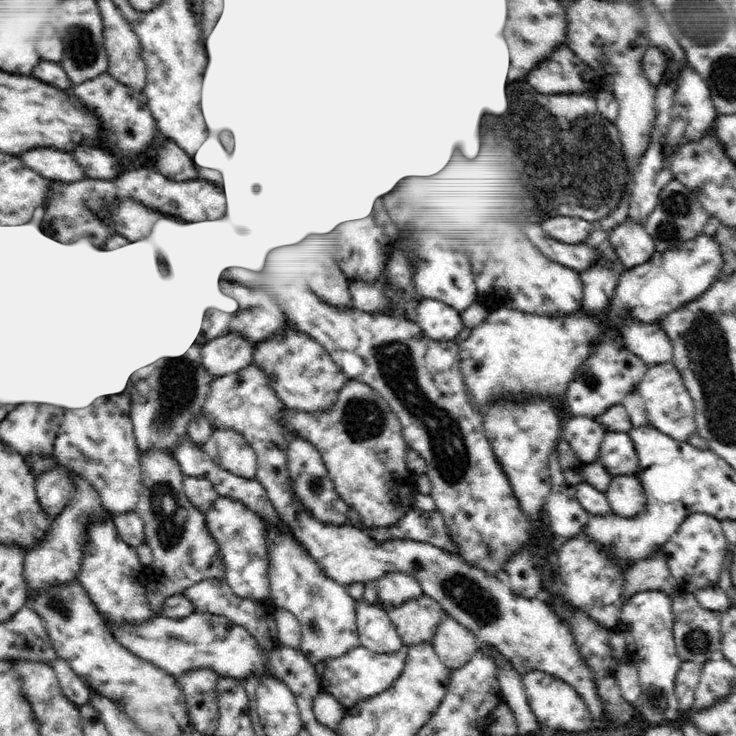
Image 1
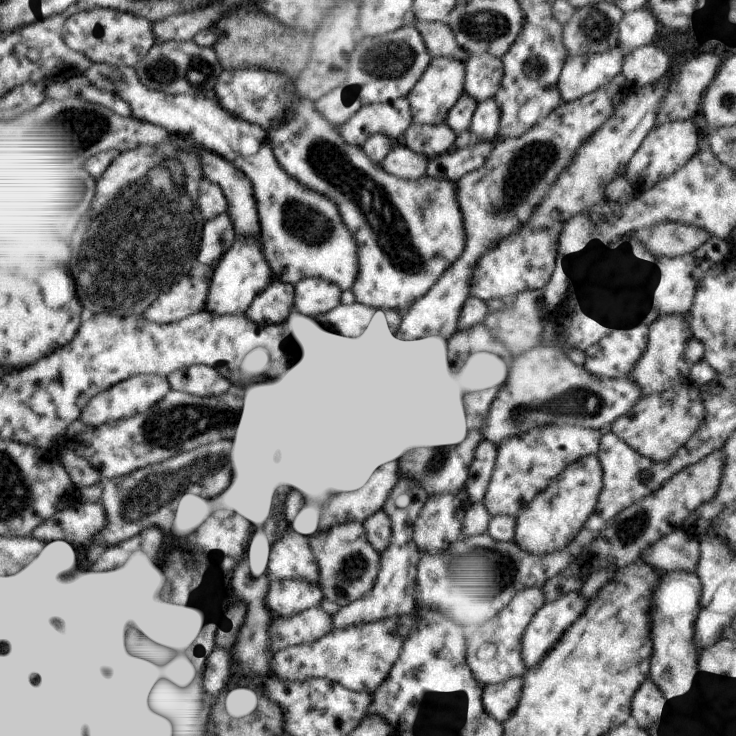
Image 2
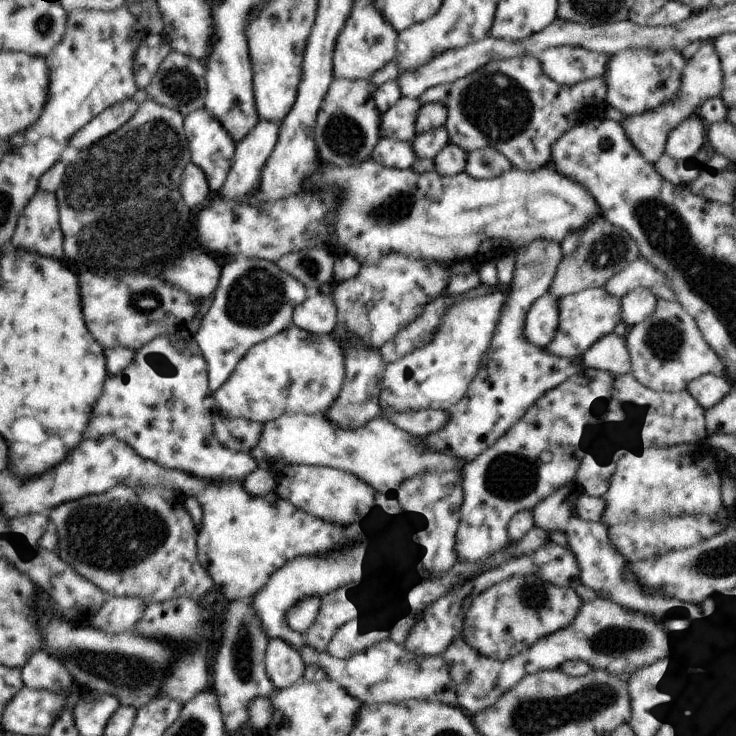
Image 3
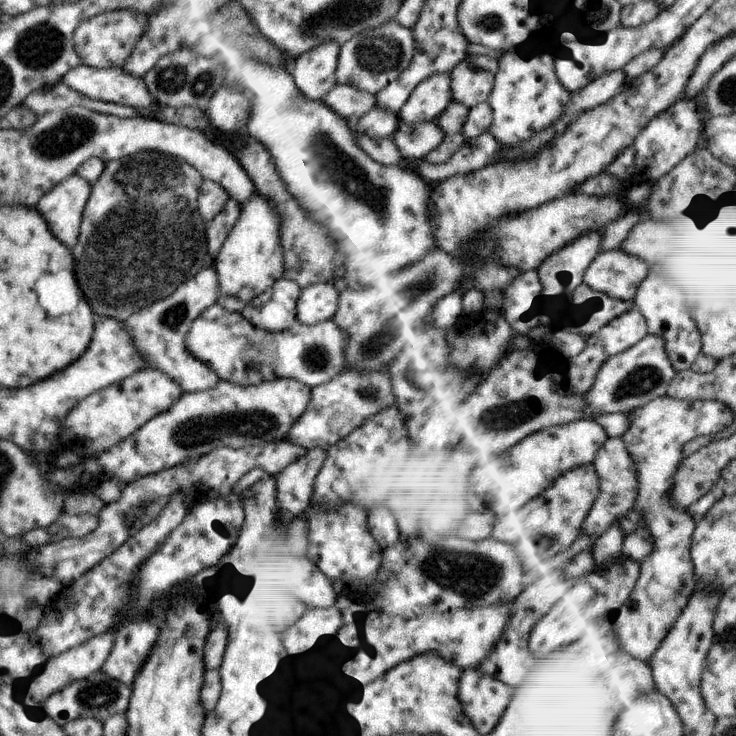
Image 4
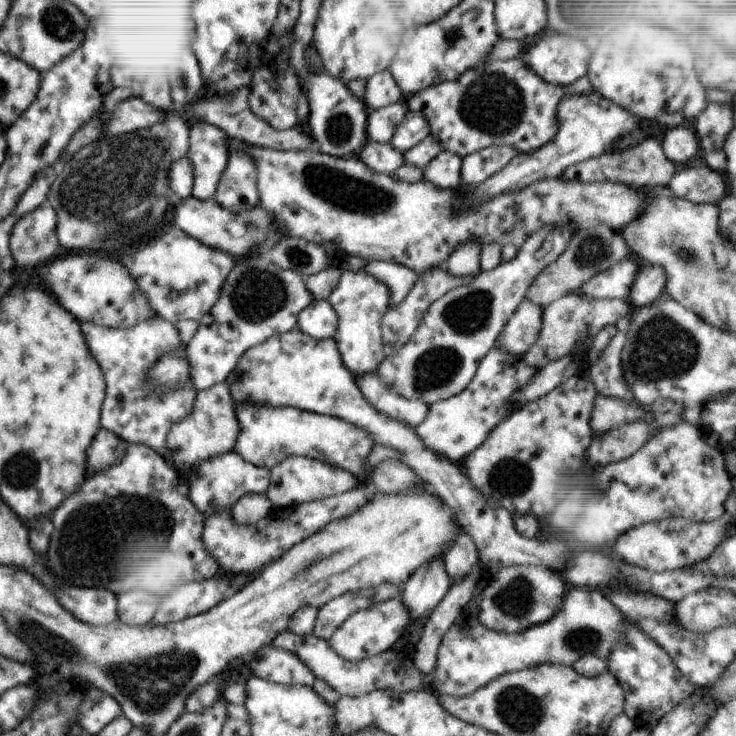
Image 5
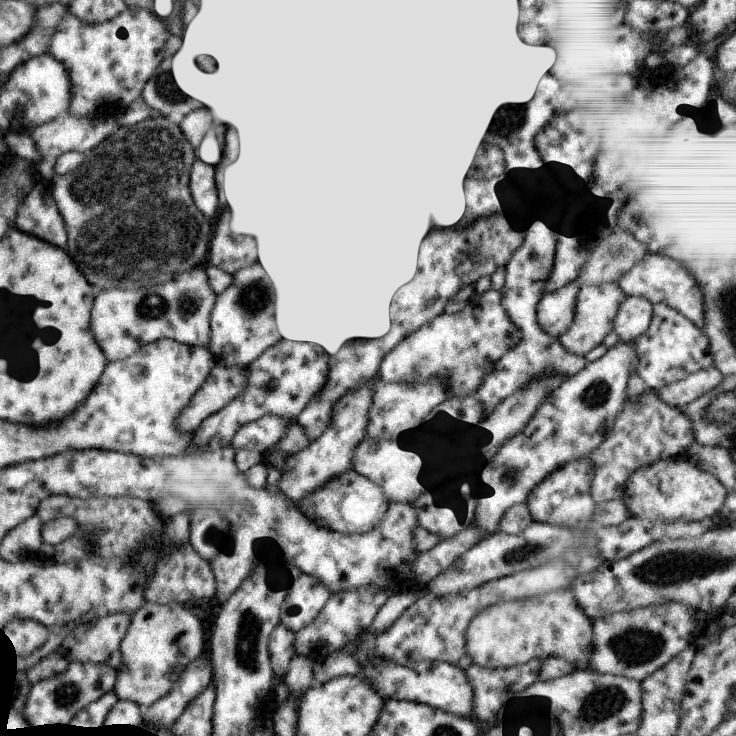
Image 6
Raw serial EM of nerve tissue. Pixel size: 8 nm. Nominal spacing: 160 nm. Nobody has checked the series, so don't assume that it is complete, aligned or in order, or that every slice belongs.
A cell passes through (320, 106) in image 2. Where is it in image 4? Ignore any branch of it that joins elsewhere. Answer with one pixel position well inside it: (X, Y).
(350, 104)

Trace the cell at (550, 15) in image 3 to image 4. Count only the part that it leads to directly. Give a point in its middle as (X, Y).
(492, 18)

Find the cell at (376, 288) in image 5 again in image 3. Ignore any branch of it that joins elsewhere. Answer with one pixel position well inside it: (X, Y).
(359, 403)

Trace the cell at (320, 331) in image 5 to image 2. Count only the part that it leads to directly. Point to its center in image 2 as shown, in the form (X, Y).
(314, 297)

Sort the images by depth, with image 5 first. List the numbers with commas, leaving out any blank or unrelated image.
5, 3, 6, 1, 4, 2

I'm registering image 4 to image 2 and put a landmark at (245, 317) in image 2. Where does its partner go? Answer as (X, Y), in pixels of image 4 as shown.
(248, 321)

